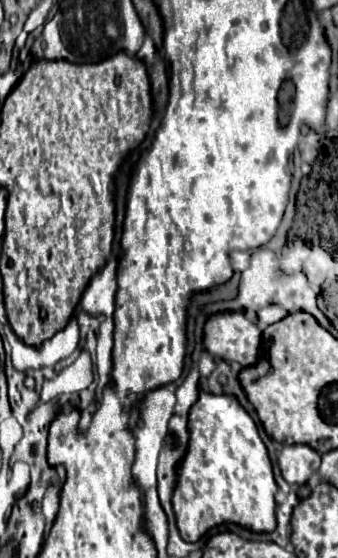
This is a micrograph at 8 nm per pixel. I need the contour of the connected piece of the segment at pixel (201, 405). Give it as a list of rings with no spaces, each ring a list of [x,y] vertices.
[[[202,392],[190,410],[188,432],[190,432],[188,448],[186,448],[184,458],[176,466],[176,486],[172,494],[172,504],[174,504],[180,536],[186,542],[198,542],[210,528],[222,522],[234,522],[242,528],[254,530],[256,534],[274,532],[276,530],[274,496],[276,496],[278,486],[272,474],[272,464],[266,452],[266,446],[260,440],[256,424],[248,416],[248,412],[238,404],[238,400],[228,394],[216,396],[210,392]]]

